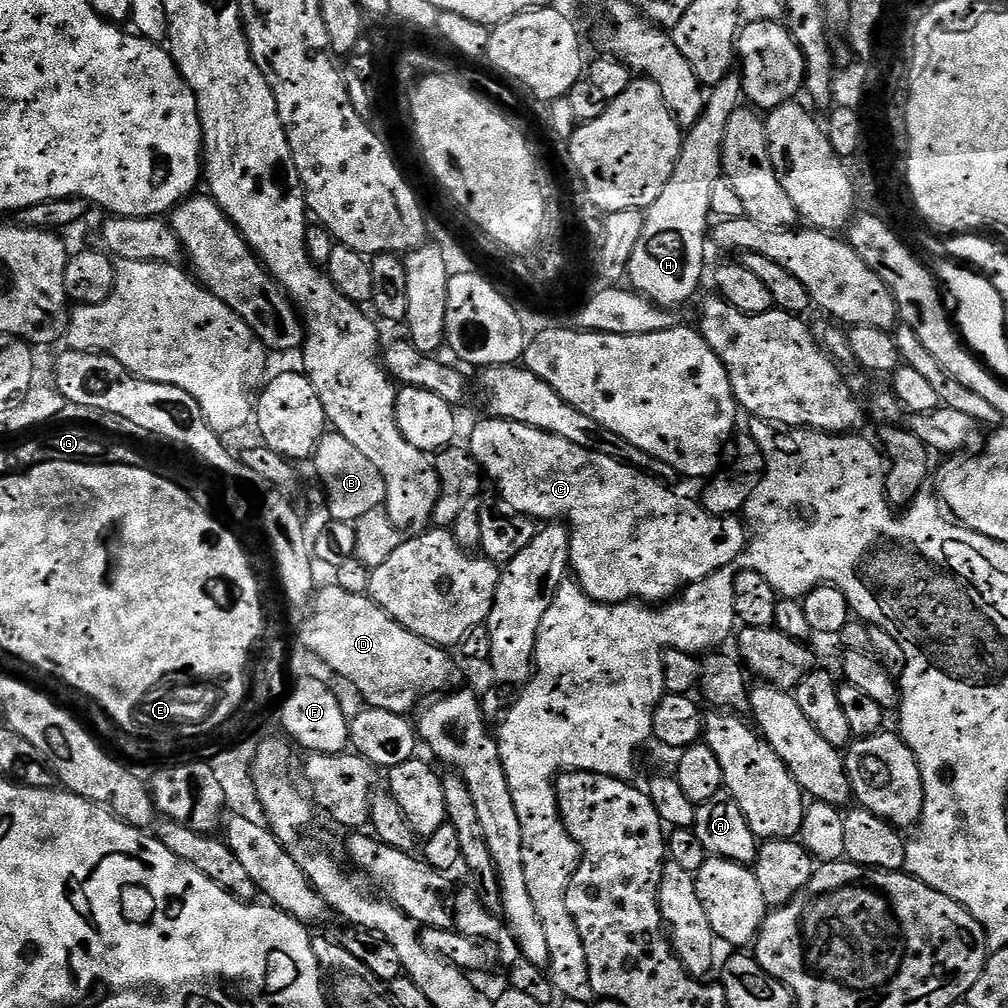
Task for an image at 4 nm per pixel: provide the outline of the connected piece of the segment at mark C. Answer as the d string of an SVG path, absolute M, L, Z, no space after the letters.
M487 418L480 420L472 428L472 437L466 441L466 447L474 459L479 462L483 475L488 476L496 483L500 491L499 499L510 505L514 510L532 517L537 522L566 522L572 533L572 559L570 561L571 571L574 579L580 585L580 589L591 600L600 604L627 604L629 602L643 602L649 606L668 602L677 594L684 591L690 584L696 584L705 580L710 574L714 574L720 568L730 568L735 565L736 559L744 552L750 539L750 533L743 519L736 516L715 516L704 509L703 503L687 500L679 496L665 481L658 480L654 476L633 468L631 464L623 464L614 458L606 458L606 454L594 454L594 450L586 450L582 446L574 446L574 442L566 442L566 438L558 438L549 432L538 430L534 426L526 426L522 422L513 420L497 420Z

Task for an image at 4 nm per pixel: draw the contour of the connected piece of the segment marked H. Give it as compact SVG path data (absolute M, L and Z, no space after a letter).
M733 70L726 78L722 78L722 82L711 85L698 122L687 129L683 137L678 162L674 166L674 174L670 174L670 182L666 182L666 190L662 190L658 202L646 209L644 233L642 238L638 238L638 246L634 246L634 254L630 254L626 280L633 292L639 292L662 308L675 309L675 304L686 303L700 288L700 279L704 276L704 240L706 244L706 237L710 232L710 194L714 194L714 182L722 178L720 147L724 141L726 126L730 123L730 114L741 107L744 99L744 82L739 71Z

